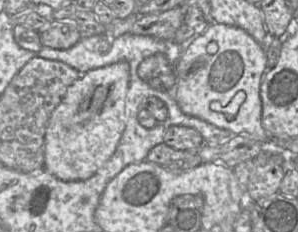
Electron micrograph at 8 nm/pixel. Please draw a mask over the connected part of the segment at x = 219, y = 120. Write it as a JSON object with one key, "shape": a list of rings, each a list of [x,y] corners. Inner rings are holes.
{"shape":[[[214,22],[201,35],[194,38],[175,63],[176,84],[173,98],[184,114],[206,121],[220,129],[231,131],[236,135],[249,136],[260,142],[276,139],[262,126],[260,86],[266,64],[267,57],[261,44],[247,32],[238,27]],[[210,42],[216,42],[218,46],[214,54],[209,54],[207,51]]]}

